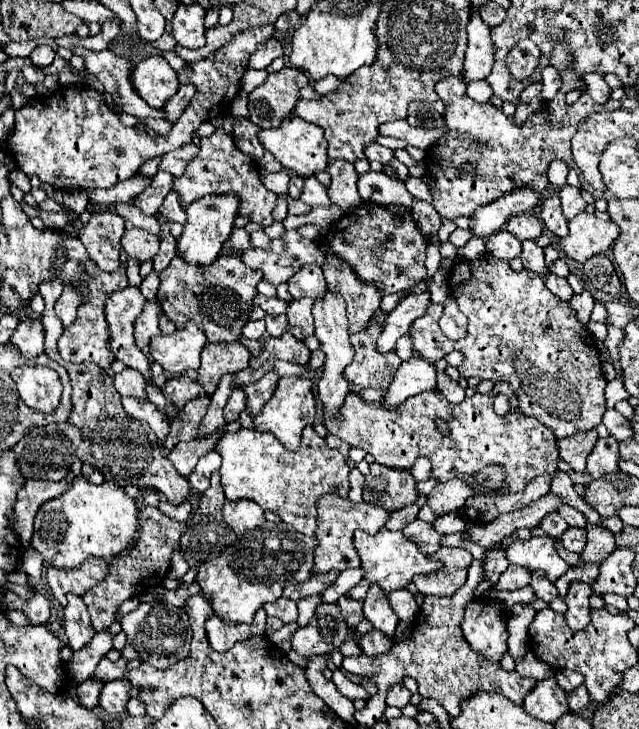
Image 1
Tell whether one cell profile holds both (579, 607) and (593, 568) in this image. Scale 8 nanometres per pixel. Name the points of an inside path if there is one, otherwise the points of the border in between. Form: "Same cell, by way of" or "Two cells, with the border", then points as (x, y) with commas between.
Two cells, with the border (564, 599), (564, 596), (567, 594), (569, 585), (573, 581), (582, 581), (591, 584)

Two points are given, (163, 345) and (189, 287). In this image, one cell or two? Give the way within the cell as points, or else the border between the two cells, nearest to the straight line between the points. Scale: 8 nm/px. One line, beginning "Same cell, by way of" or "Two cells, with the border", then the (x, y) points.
Two cells, with the border (177, 328), (183, 328), (189, 321), (193, 321), (193, 323), (205, 334), (205, 337), (207, 338), (208, 342)

